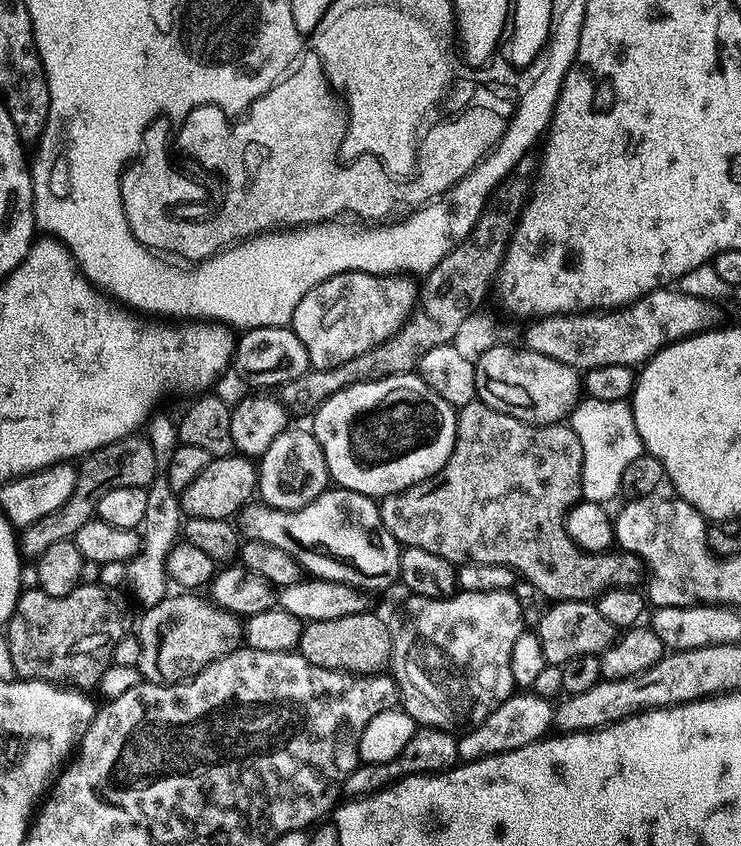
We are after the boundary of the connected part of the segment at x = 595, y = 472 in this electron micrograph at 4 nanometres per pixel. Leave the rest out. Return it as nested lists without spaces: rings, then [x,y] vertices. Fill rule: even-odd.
[[[591,398],[577,404],[570,417],[570,426],[578,434],[582,442],[584,454],[583,499],[593,500],[600,504],[603,500],[612,500],[621,495],[620,483],[622,474],[626,474],[626,466],[634,462],[634,458],[645,455],[643,438],[638,432],[636,419],[632,413],[632,405],[628,400],[602,402]]]

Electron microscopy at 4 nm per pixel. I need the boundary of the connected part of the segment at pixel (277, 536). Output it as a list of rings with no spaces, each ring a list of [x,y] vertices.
[[[332,486],[314,498],[314,502],[294,510],[282,510],[263,502],[249,502],[238,513],[238,528],[247,539],[268,543],[295,557],[297,563],[315,579],[331,580],[334,576],[333,558],[326,539],[329,541],[339,531],[340,519],[340,487]]]

